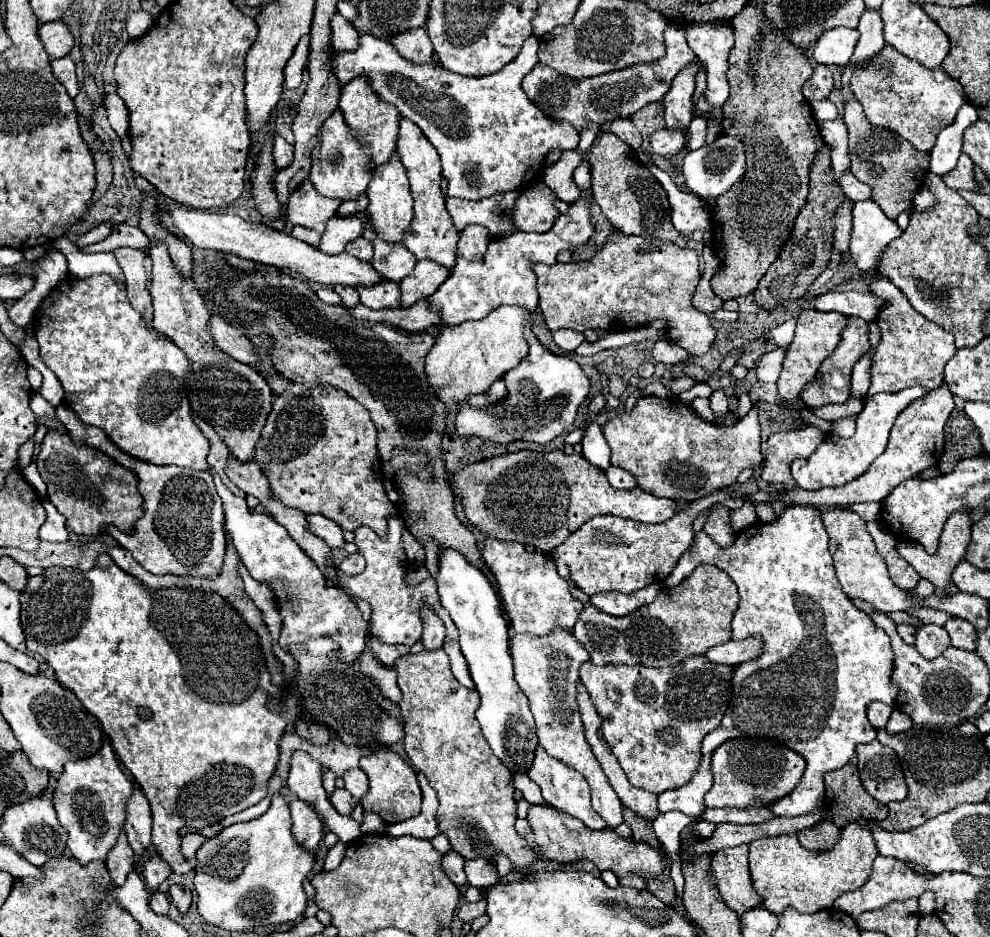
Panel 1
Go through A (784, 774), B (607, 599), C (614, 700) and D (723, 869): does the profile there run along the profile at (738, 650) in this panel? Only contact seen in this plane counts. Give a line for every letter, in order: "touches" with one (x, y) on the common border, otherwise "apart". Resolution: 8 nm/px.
A: apart
B: apart
C: touches (716, 662)
D: apart

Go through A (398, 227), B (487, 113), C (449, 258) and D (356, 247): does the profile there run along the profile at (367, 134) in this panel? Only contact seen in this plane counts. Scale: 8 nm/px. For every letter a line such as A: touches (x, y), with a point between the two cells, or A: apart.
A: touches (385, 162)
B: touches (375, 93)
C: touches (397, 135)
D: apart

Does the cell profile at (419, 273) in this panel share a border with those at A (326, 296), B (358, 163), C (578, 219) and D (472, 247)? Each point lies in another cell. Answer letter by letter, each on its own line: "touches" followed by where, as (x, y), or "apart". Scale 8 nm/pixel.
A: apart
B: apart
C: touches (440, 285)
D: apart

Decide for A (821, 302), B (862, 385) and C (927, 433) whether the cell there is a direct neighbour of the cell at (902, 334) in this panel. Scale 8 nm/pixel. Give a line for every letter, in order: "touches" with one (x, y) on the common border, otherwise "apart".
A: touches (880, 306)
B: touches (870, 373)
C: touches (936, 388)

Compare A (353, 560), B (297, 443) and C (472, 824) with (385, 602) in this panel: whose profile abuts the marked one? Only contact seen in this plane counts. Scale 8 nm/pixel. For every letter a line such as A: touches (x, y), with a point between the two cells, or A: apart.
A: touches (359, 572)
B: touches (373, 530)
C: touches (452, 672)

